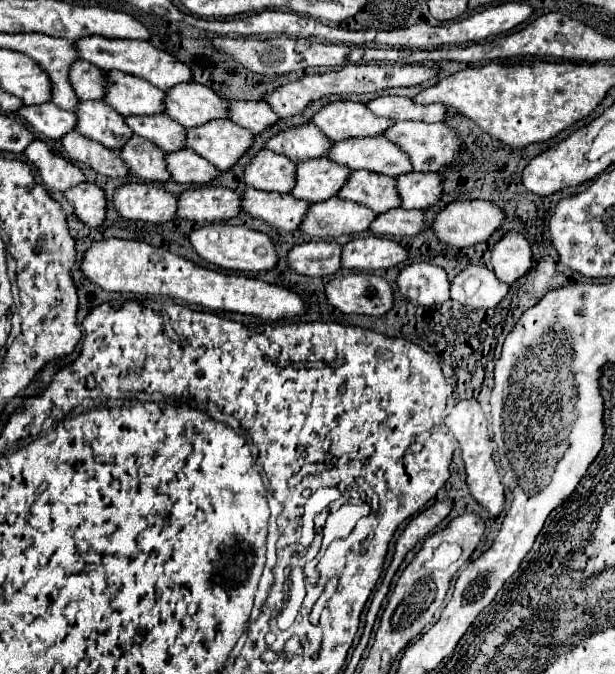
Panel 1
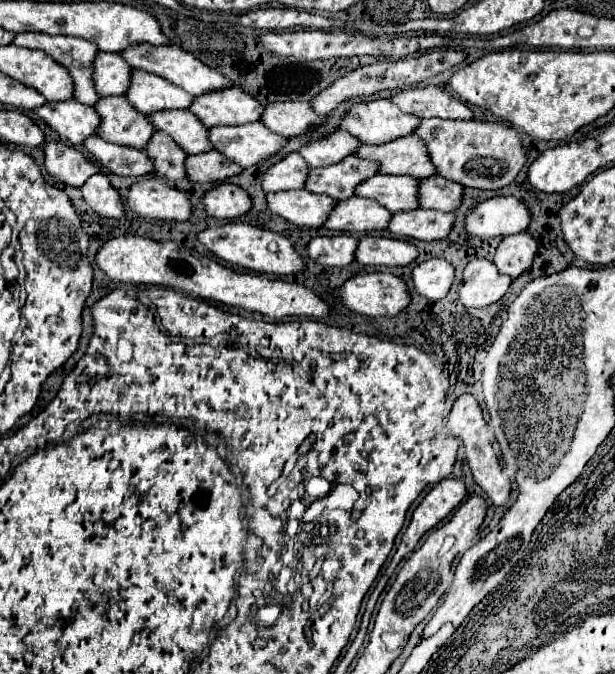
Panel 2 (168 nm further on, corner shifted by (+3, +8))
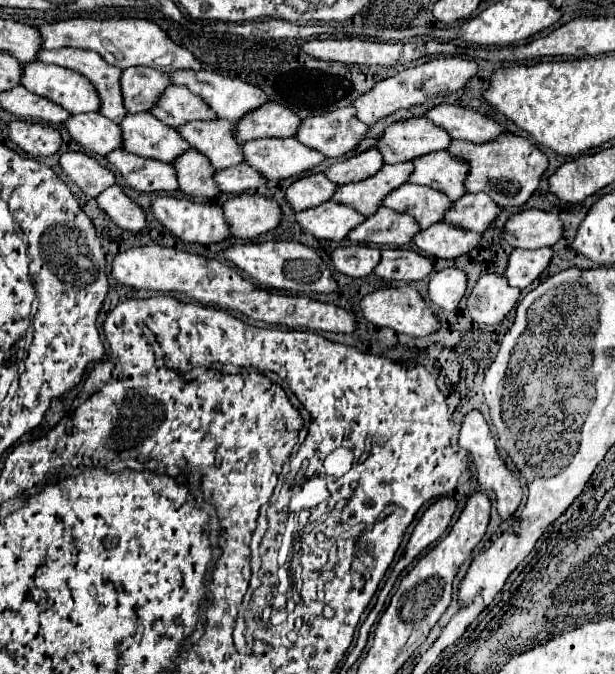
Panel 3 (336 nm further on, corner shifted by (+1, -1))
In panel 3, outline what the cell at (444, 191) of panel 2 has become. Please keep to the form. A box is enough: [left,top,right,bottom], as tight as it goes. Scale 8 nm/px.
[446,193,500,233]

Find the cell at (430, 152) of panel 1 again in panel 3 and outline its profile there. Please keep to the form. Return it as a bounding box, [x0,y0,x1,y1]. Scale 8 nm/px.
[446,133,548,207]

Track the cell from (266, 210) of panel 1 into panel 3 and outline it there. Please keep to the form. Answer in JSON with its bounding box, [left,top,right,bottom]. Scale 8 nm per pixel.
[296,201,366,241]

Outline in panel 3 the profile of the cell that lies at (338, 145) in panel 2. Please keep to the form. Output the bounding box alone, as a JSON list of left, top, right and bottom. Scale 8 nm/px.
[324,149,384,183]

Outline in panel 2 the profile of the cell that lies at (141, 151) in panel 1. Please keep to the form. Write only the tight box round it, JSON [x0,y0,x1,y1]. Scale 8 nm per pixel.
[144,132,188,182]

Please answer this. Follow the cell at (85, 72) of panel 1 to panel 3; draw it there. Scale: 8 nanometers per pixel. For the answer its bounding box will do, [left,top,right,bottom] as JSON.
[122,67,170,113]

